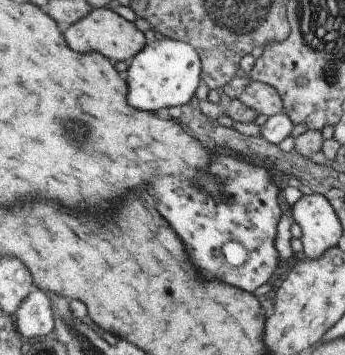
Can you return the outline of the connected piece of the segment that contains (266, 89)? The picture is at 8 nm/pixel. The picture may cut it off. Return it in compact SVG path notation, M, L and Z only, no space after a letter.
M258 80L253 81L240 90L238 97L268 117L284 113L280 94L275 87L267 83Z

